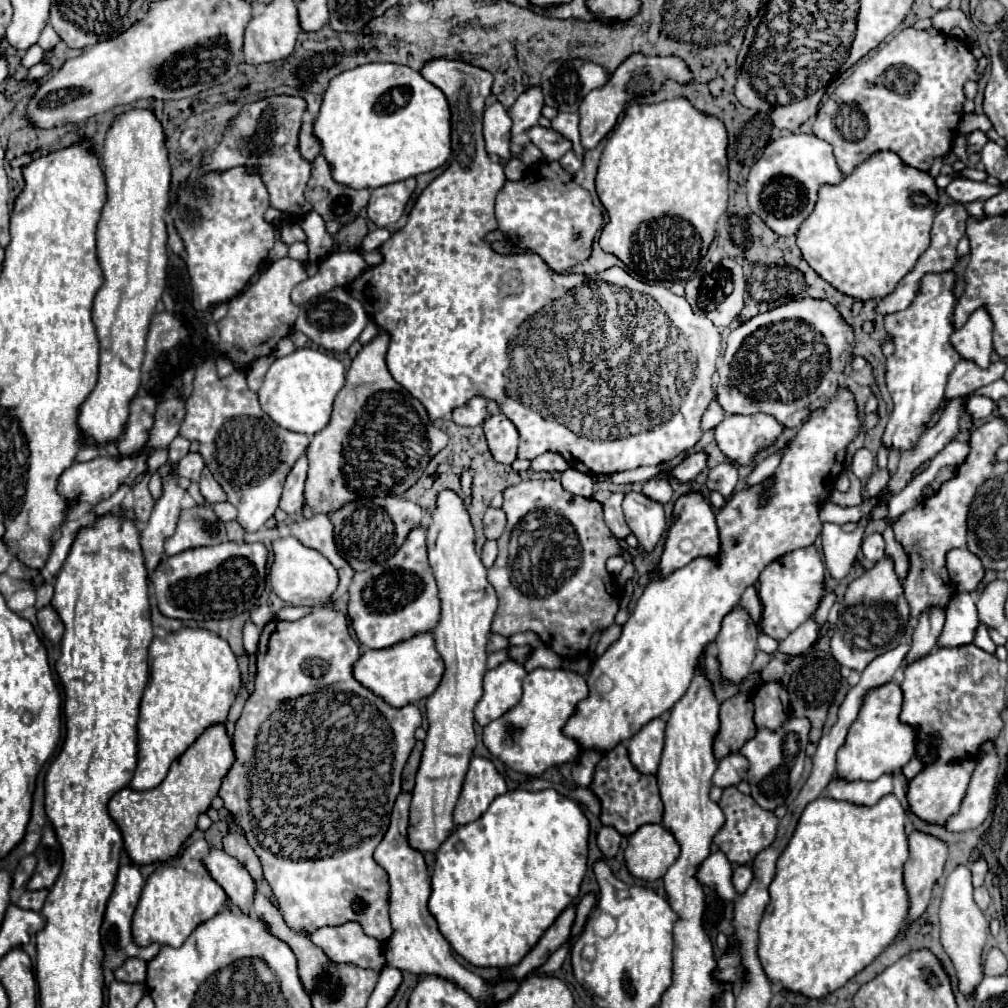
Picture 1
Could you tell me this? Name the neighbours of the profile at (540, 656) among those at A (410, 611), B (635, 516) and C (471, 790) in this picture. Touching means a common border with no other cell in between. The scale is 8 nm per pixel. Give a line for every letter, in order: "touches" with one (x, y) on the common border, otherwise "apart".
A: apart
B: apart
C: apart

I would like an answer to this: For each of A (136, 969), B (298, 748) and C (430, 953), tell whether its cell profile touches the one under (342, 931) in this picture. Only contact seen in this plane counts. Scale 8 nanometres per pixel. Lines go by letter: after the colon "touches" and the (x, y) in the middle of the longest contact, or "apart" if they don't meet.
A: apart
B: touches (348, 922)
C: touches (385, 956)

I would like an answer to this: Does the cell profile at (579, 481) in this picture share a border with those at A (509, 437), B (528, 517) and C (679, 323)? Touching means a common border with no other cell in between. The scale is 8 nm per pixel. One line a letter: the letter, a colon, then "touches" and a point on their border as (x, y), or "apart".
A: apart
B: touches (572, 492)
C: touches (581, 471)

